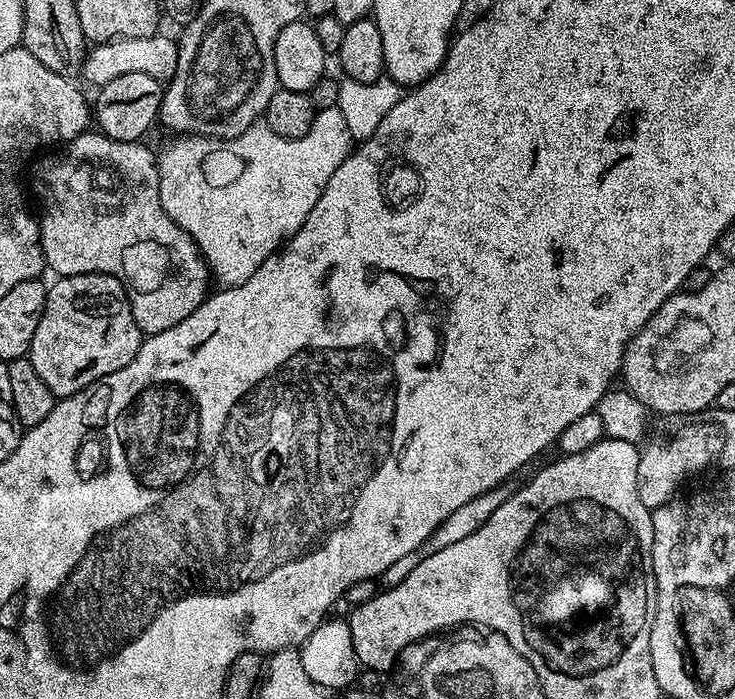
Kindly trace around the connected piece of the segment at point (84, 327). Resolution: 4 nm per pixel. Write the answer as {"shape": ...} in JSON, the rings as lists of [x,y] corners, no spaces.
{"shape":[[[91,272],[90,274],[78,274],[77,276],[62,276],[53,279],[53,281],[53,284],[49,283],[47,285],[48,293],[44,303],[44,313],[38,322],[38,330],[34,330],[34,342],[30,342],[30,350],[26,359],[34,366],[34,370],[38,370],[38,378],[42,378],[42,382],[46,382],[46,386],[50,386],[52,393],[58,398],[63,398],[78,394],[84,388],[89,388],[94,382],[114,374],[114,370],[122,370],[122,366],[129,364],[134,358],[134,354],[138,354],[142,333],[138,322],[134,322],[134,314],[128,301],[128,292],[122,286],[122,282],[118,282],[118,278],[107,276],[101,272]]]}

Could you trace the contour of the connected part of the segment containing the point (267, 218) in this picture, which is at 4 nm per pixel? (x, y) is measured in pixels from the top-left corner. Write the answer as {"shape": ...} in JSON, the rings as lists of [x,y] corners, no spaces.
{"shape":[[[321,108],[310,126],[310,134],[301,140],[278,138],[267,124],[251,124],[233,140],[218,140],[214,136],[181,135],[158,156],[160,169],[160,201],[162,210],[180,228],[185,228],[190,238],[200,248],[211,275],[221,280],[221,285],[245,284],[249,278],[310,218],[310,210],[318,206],[326,182],[352,151],[354,141],[346,130],[346,118],[340,109]]]}

